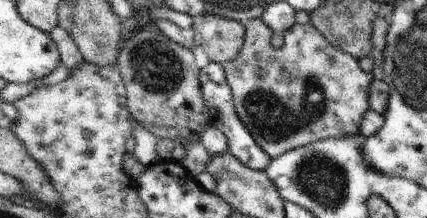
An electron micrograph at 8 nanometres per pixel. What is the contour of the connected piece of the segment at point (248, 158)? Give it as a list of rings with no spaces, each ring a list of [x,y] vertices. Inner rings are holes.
[[[210,62],[200,70],[199,78],[203,100],[210,116],[210,125],[218,128],[227,137],[230,153],[237,160],[250,169],[264,171],[271,164],[272,158],[255,142],[252,134],[236,113],[234,96],[222,63]]]

